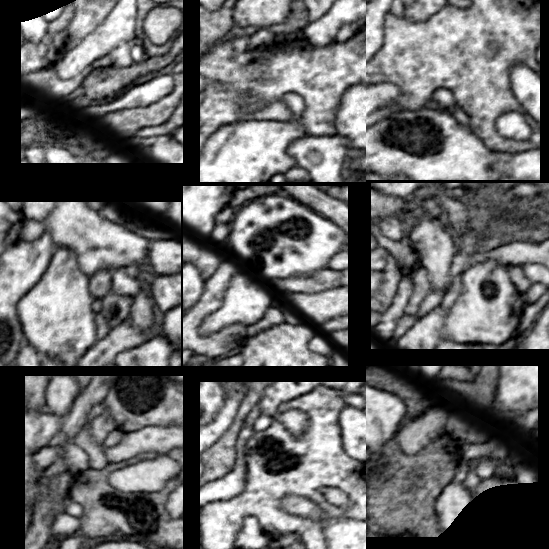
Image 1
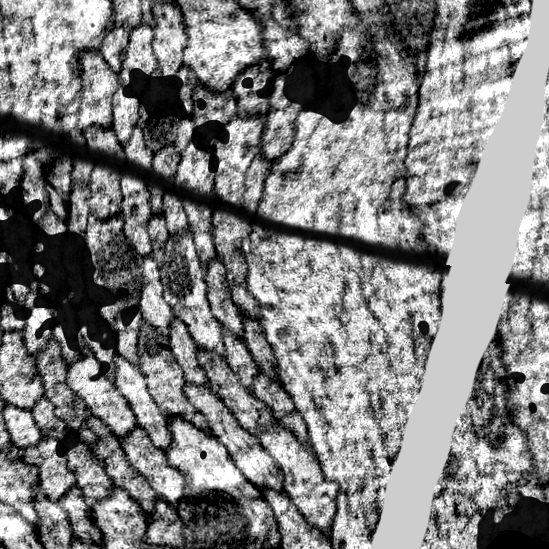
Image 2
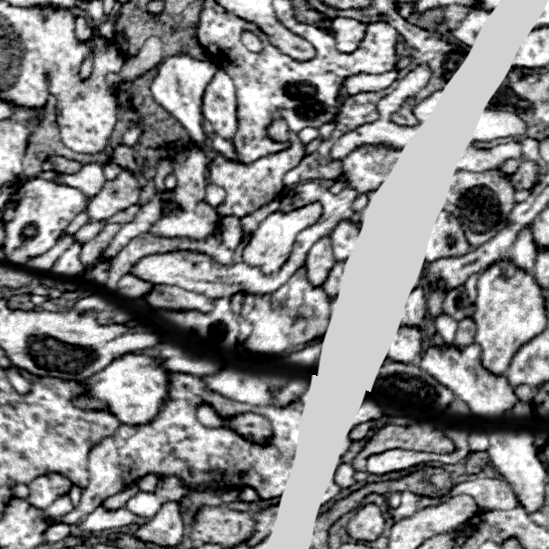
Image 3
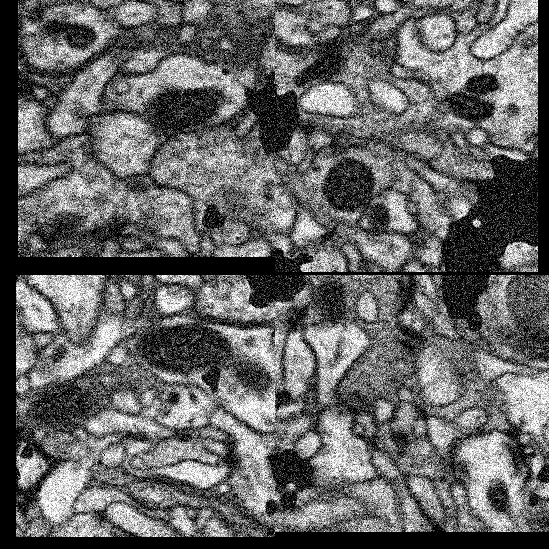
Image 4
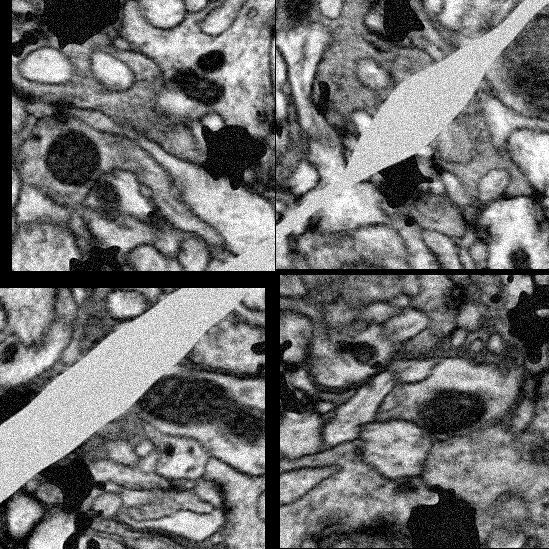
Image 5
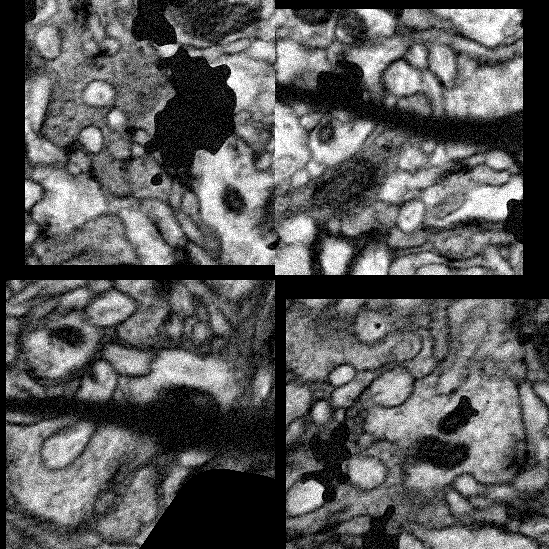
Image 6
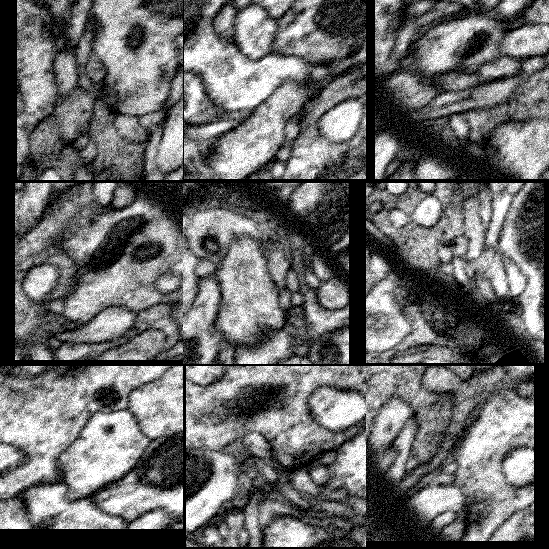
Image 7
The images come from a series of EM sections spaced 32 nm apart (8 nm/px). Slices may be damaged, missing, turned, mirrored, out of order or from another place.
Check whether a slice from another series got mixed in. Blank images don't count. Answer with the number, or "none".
2

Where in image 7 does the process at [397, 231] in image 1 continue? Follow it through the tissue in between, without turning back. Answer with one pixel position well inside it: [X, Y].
[528, 41]

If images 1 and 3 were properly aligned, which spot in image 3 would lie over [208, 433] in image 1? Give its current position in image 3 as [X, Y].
[364, 134]

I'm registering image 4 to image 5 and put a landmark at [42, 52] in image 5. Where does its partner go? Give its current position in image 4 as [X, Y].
[324, 87]

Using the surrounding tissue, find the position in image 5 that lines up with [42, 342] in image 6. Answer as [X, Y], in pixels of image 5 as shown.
[332, 354]

